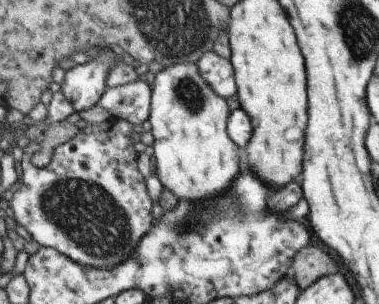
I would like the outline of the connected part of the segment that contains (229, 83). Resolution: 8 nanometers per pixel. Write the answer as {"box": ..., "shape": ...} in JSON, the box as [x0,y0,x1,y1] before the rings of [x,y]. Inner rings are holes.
{"box":[198,51,238,98],"shape":[[[209,51],[198,64],[200,73],[208,80],[215,92],[225,98],[238,95],[235,67],[230,59]]]}

